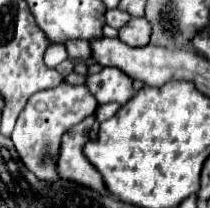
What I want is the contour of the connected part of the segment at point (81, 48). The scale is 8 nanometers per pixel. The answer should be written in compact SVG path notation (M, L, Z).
M75 39L75 41L69 41L67 45L67 53L69 53L69 59L91 59L91 47L87 41L81 41L81 39Z

